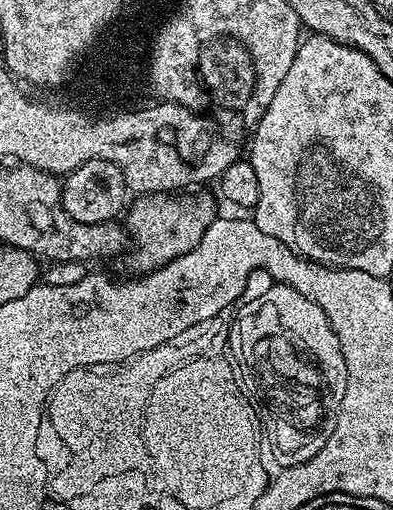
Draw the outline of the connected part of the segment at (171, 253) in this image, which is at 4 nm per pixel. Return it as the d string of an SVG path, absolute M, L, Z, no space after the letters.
M205 192L142 194L128 203L123 226L131 243L127 257L129 256L129 266L133 272L138 275L149 274L163 264L191 252L191 248L199 244L203 232L207 232L207 228L219 214L218 199L201 193Z

